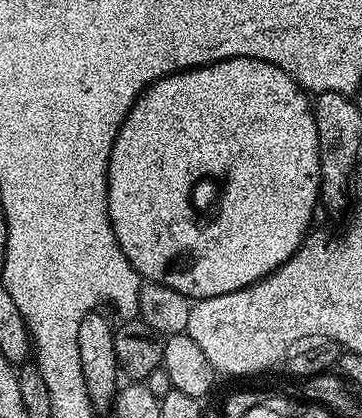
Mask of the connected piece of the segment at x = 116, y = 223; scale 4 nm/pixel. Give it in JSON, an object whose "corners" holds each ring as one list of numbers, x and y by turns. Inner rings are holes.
{"corners":[[226,57,225,60,217,61,214,65,199,65,196,69,183,69,181,72,173,73,169,77,159,78,155,84,148,85,148,87,142,91,141,96,137,98,137,102,129,108,129,114,126,115,125,121,119,127,117,138,111,147,107,199,109,200,111,227,115,231,115,239,119,243,119,247,126,251,134,251,133,249,157,249,157,273,155,273,155,280,159,282,160,285,171,287,190,299,227,295,231,291,239,291,243,287,261,281,267,275,274,273,283,263,287,263,287,259,291,259,291,255,297,253,297,249,303,244,307,234,310,232,311,226,309,226,309,224,313,221,313,212,319,209,320,196,321,172,319,171,319,135,315,131,315,115,313,114,310,94,306,93,300,85,297,85,295,79,291,79,291,75,287,75,287,71,283,71,279,67,275,67,272,63,264,61,263,59,255,59,254,57]]}

